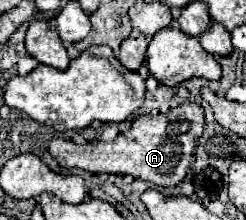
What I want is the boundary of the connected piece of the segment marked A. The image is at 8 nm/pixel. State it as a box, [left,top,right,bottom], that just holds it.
[48,103,204,187]

